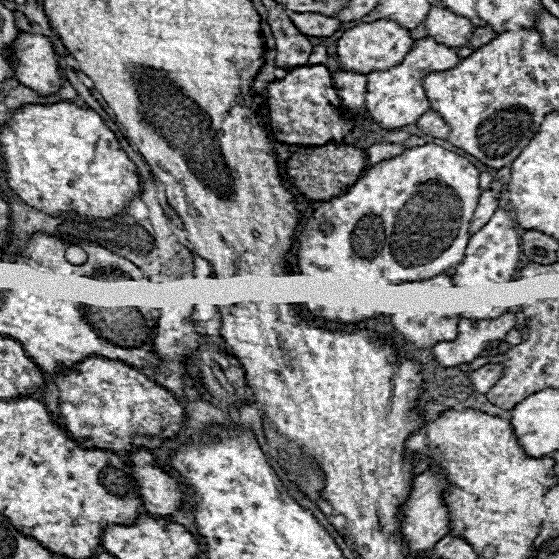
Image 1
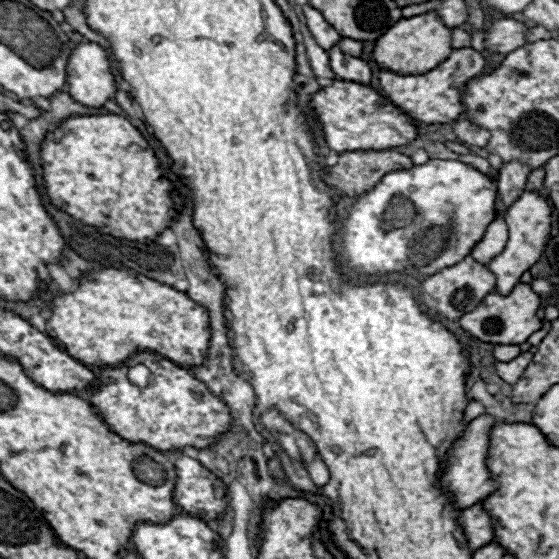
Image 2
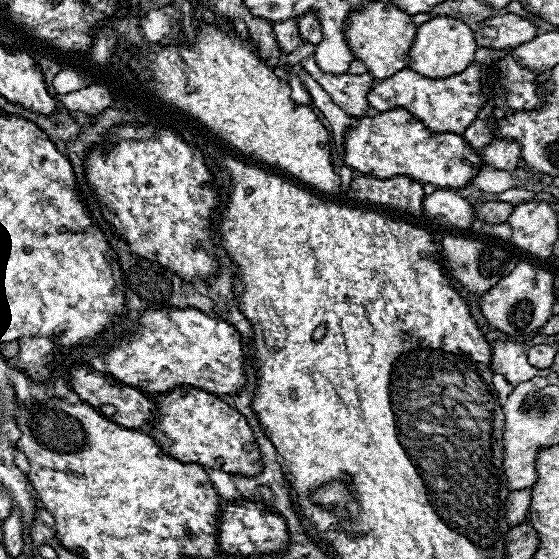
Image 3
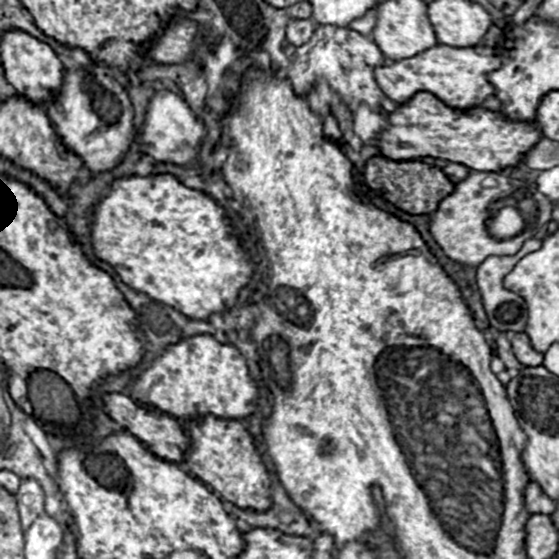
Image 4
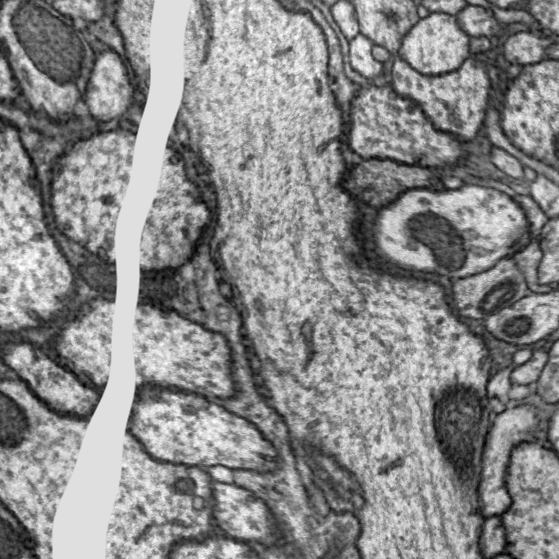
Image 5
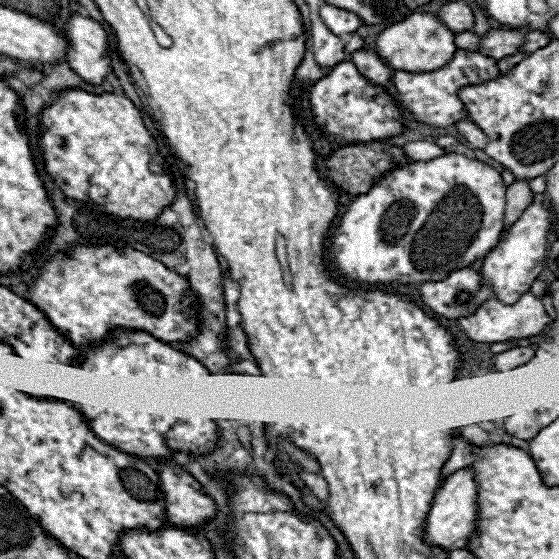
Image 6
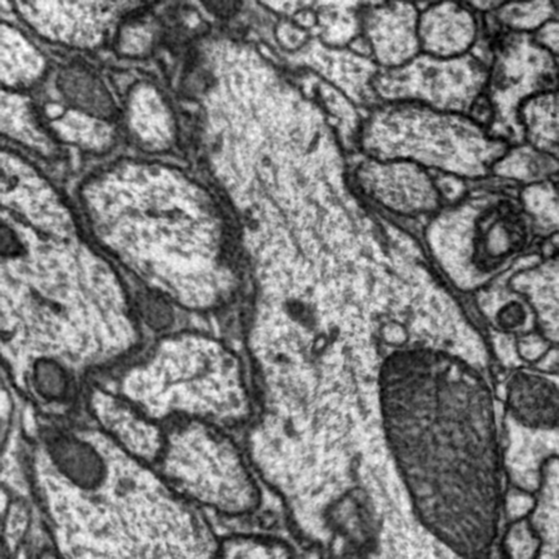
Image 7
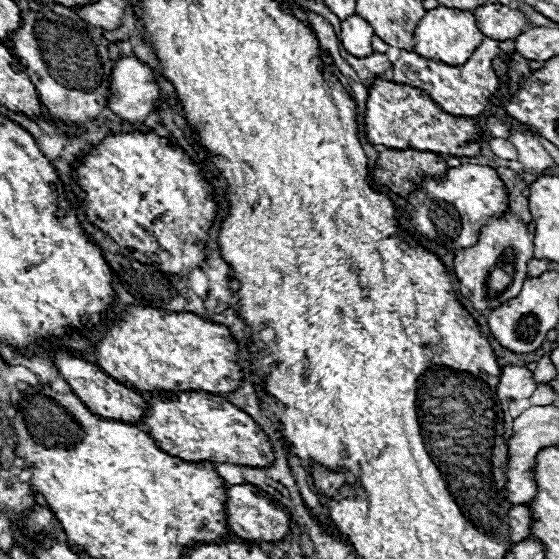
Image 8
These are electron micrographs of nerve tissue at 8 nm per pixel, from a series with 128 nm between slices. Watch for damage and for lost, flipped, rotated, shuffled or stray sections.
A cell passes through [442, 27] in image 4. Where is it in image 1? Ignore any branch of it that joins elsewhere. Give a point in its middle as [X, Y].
[375, 45]

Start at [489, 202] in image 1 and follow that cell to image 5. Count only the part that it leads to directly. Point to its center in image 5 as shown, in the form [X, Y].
[553, 199]

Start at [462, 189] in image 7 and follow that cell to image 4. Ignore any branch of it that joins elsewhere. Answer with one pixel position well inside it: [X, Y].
[456, 172]

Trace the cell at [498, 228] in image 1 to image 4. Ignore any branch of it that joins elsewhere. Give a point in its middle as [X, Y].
[558, 184]

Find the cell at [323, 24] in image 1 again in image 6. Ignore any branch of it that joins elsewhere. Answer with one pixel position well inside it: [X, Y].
[341, 23]

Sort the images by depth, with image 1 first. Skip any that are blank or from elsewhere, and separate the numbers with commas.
1, 6, 2, 5, 8, 3, 7, 4

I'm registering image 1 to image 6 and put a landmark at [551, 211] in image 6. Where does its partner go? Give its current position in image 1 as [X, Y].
[525, 198]

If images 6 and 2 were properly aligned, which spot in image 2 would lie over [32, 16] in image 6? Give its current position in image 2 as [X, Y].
[21, 41]

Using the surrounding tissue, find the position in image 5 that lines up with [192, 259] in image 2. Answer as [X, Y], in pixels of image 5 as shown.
[203, 276]

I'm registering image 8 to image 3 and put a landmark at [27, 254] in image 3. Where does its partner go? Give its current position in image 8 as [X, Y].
[29, 270]

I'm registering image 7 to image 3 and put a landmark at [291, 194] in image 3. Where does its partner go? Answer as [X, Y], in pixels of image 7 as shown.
[283, 216]

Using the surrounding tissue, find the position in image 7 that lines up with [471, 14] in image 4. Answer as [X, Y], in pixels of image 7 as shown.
[459, 14]

